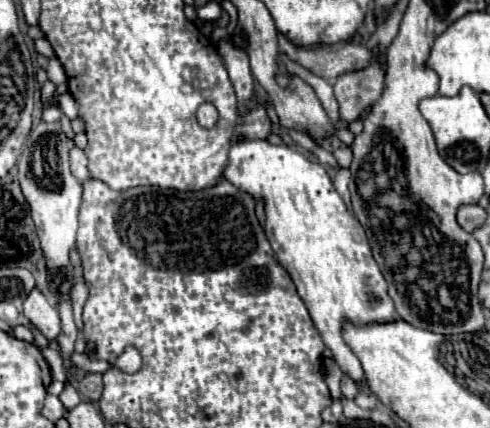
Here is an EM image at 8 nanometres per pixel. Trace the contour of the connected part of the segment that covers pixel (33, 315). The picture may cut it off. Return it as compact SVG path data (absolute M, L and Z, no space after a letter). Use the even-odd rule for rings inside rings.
M37 288L25 300L25 316L37 330L43 332L45 338L57 340L57 336L61 334L61 320L57 308L53 308Z

